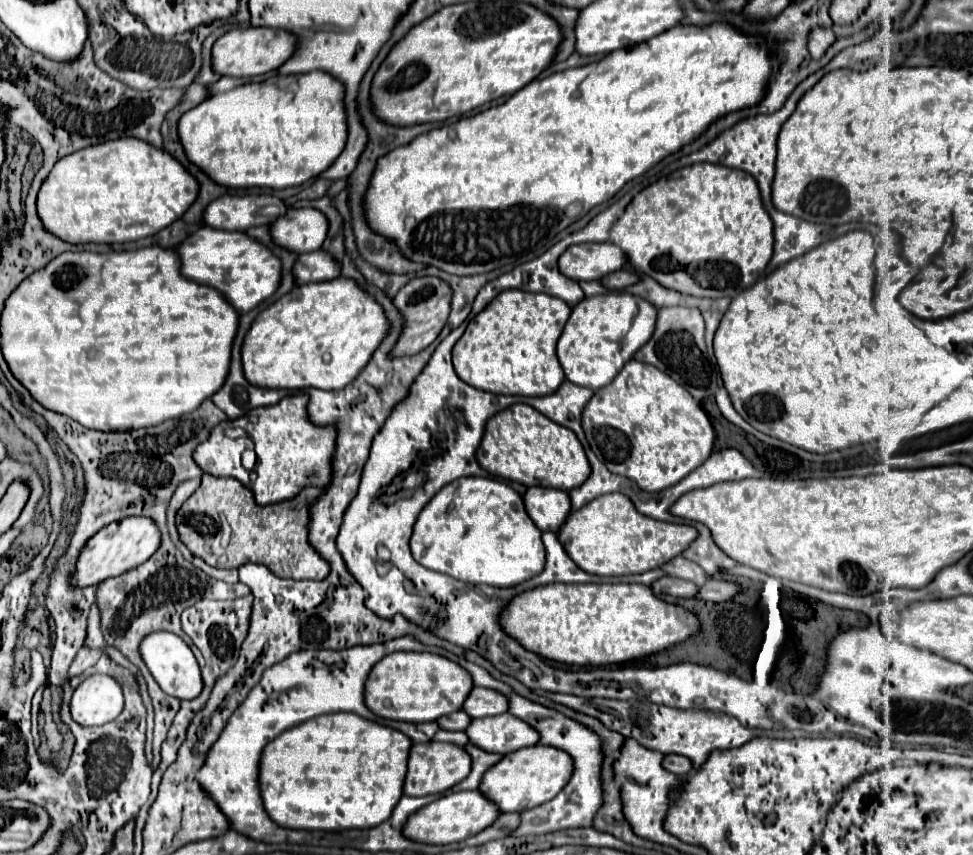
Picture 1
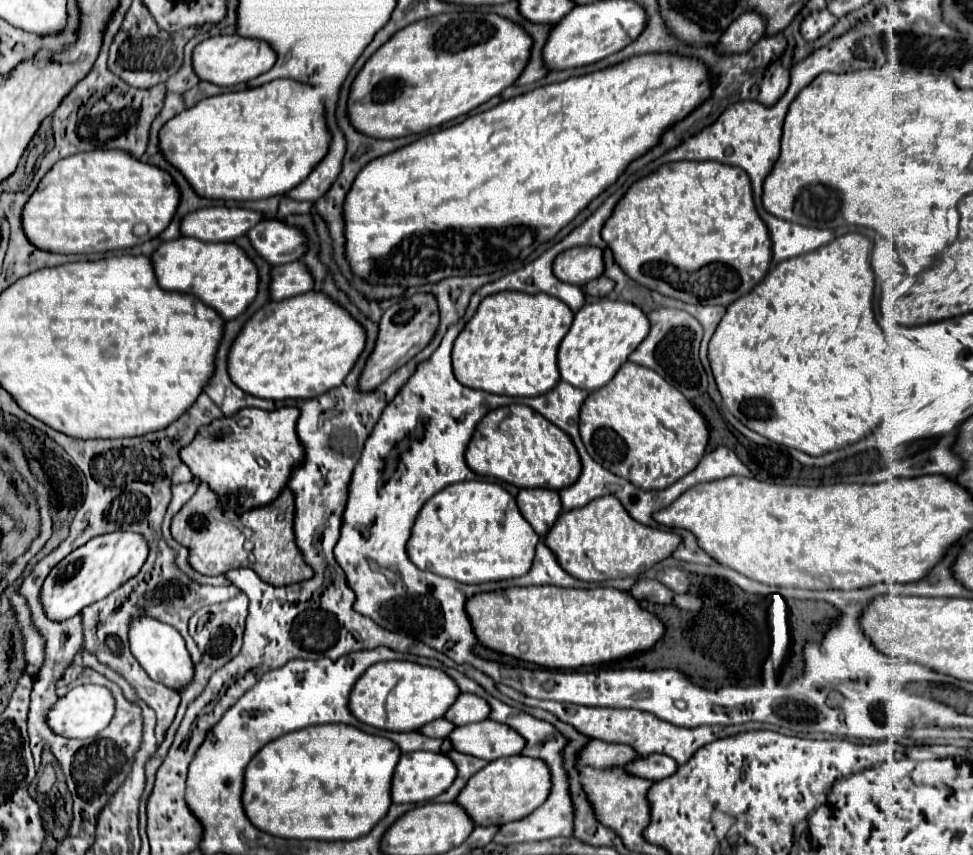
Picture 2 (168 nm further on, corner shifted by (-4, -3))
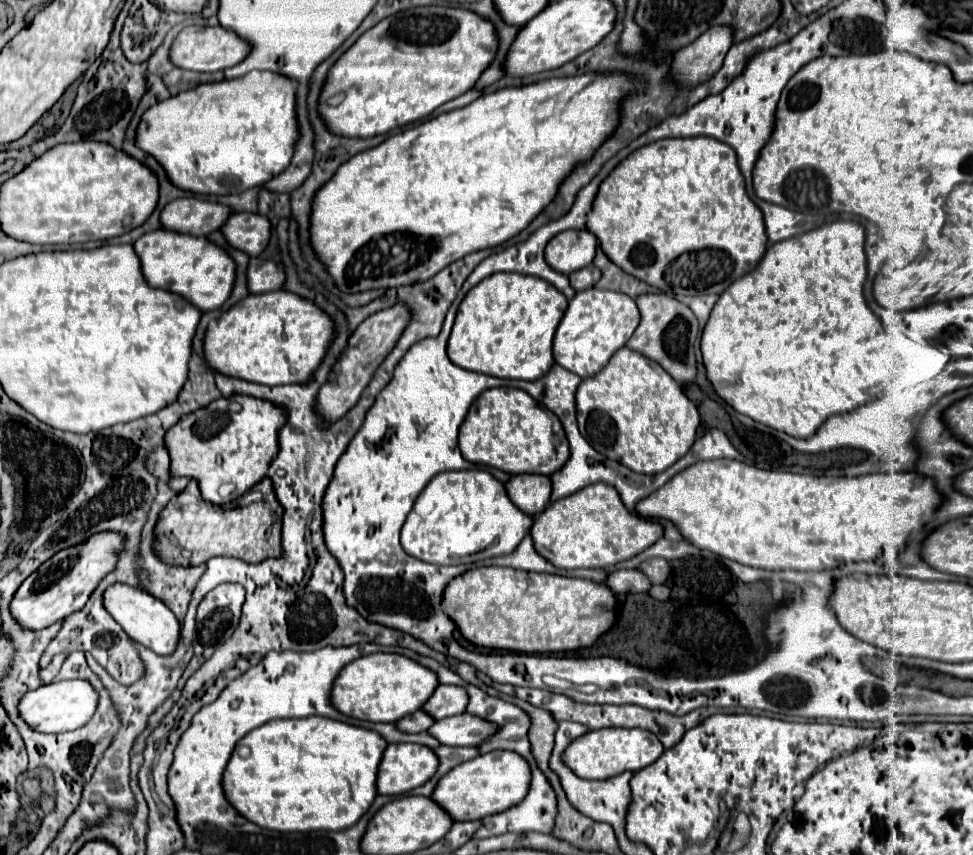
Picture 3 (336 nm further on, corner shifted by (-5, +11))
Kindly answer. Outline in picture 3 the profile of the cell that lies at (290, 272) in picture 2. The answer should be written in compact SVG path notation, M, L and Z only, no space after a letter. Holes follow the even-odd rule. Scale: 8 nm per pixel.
M251 258L249 270L247 270L247 280L249 280L249 292L251 294L281 290L285 286L283 264L277 264L273 260Z

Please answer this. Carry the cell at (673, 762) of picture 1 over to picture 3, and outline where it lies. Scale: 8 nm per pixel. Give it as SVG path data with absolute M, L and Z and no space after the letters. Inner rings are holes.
M603 728L603 730L595 730L589 732L577 740L573 740L569 744L569 748L563 754L565 764L581 778L587 780L603 780L603 778L611 778L617 776L625 770L637 772L643 770L645 766L653 764L661 754L665 752L665 748L659 744L657 736L653 736L647 730L625 730L625 728Z

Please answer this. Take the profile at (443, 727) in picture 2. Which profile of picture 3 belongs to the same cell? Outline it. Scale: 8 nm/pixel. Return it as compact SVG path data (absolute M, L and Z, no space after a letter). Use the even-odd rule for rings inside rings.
M423 710L423 712L415 712L413 716L405 716L405 720L397 722L397 726L403 732L425 732L425 730L429 730L433 726L433 722L435 722L435 718L429 716Z

